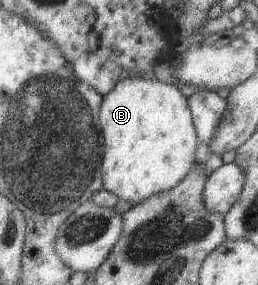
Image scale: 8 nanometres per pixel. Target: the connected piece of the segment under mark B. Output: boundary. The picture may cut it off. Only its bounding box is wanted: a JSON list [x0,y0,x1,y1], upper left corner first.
[98,77,199,205]

